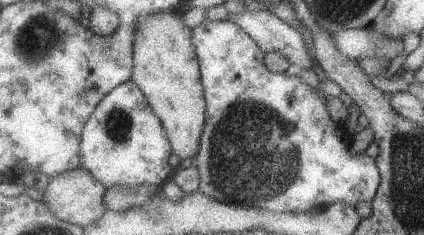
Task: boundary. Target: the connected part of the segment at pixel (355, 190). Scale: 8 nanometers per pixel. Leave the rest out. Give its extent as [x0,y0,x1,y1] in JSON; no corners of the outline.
[193,19,382,213]

